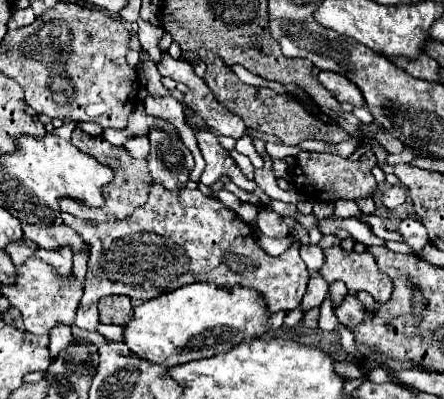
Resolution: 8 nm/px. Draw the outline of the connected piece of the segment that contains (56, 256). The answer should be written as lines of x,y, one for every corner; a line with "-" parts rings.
59,247
59,249
39,249
35,251
35,255
39,259
43,259
45,263
53,265
57,269
59,275
69,275
71,273
71,267
73,267
73,251
71,247

